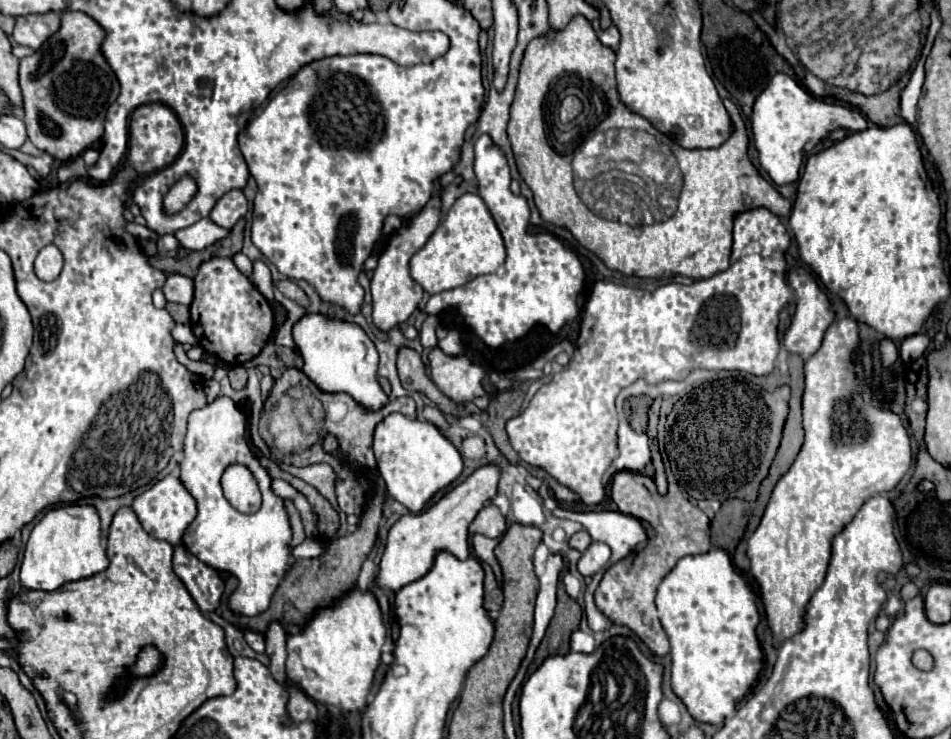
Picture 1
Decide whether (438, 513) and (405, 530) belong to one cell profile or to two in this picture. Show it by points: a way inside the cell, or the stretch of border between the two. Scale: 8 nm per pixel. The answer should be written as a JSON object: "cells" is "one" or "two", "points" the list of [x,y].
{"cells":"one","points":[[420,533]]}

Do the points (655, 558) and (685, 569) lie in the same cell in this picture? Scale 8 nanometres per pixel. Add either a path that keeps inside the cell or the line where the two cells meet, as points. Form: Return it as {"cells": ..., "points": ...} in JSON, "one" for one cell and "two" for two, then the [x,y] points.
{"cells":"two","points":[[656,595],[662,579],[676,566],[677,560],[688,555],[708,552],[711,546]]}

